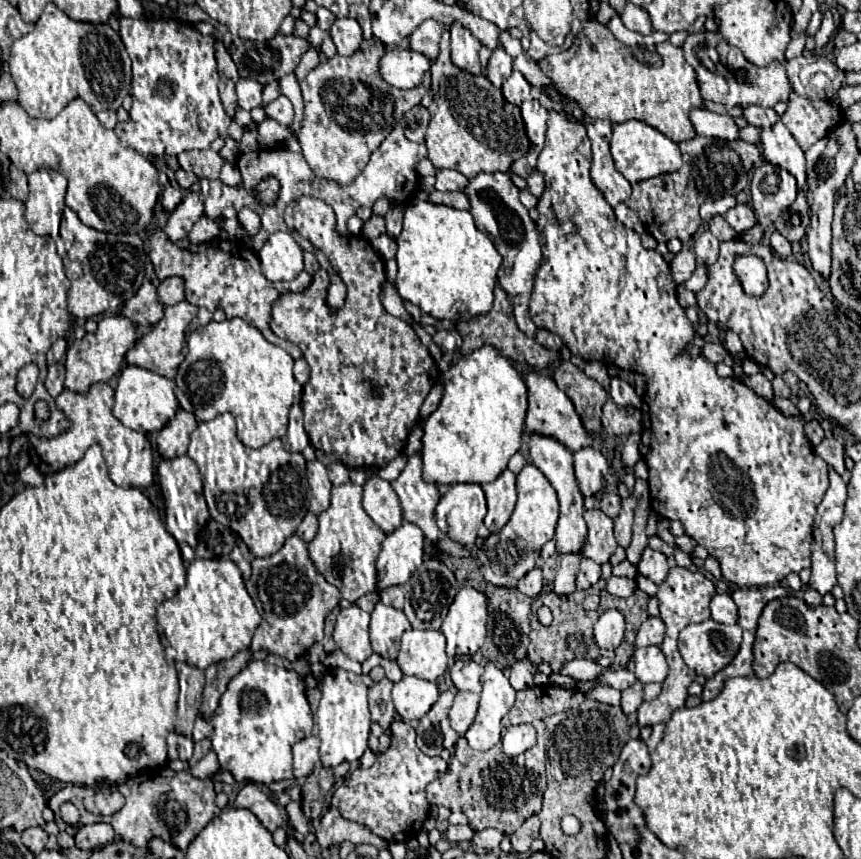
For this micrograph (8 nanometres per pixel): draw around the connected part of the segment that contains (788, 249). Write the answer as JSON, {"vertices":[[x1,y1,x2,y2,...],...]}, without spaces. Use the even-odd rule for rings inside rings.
{"vertices":[[774,232,770,240,772,240,772,242,770,242,770,244,772,244,772,248,774,248,780,256,792,256,792,246,790,246,790,242,788,242,782,234]]}

